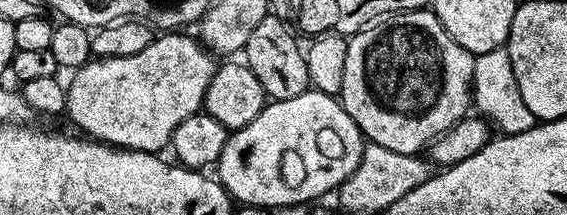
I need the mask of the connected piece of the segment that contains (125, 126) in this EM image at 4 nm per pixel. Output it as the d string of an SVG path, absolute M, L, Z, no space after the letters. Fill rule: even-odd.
M166 32L161 36L155 37L142 52L136 55L120 56L119 58L95 57L93 60L85 62L76 71L73 71L71 82L66 86L66 108L65 113L70 114L70 118L79 126L83 135L89 136L91 139L105 142L108 146L117 146L123 150L149 150L151 152L162 152L162 149L171 145L176 128L184 120L188 120L188 116L199 113L203 109L202 101L208 92L208 84L212 84L212 76L216 69L215 55L211 54L205 46L201 45L197 37L186 35L186 32Z

